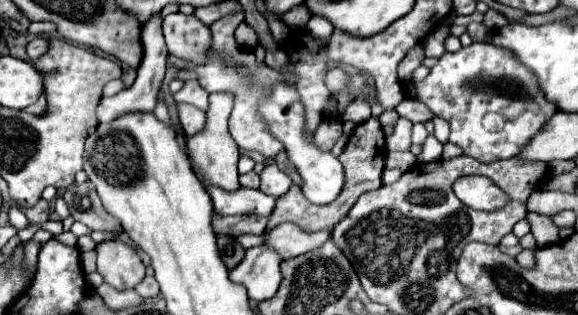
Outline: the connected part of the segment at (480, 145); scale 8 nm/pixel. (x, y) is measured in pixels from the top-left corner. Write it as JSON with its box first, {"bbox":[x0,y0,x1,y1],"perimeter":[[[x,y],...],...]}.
{"bbox":[415,43,557,163],"perimeter":[[[473,43],[457,53],[445,53],[429,77],[415,83],[415,89],[419,101],[451,125],[449,141],[483,163],[515,157],[557,113],[557,105],[545,97],[535,73],[509,49],[491,43]]]}

